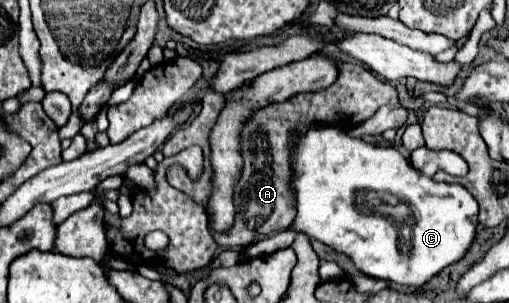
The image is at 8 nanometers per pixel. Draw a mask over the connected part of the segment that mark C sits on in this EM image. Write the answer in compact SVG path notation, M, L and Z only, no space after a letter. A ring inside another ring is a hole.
M311 124L305 134L291 134L291 168L295 172L291 178L291 192L295 194L295 220L287 230L245 248L243 252L249 258L287 248L293 244L295 236L303 232L307 234L307 238L319 240L321 244L329 246L333 252L349 256L363 274L403 286L423 286L445 266L463 258L475 238L479 206L461 184L435 182L433 178L415 170L399 150L367 144L361 138L351 138L347 130L335 126ZM389 196L393 196L397 204L407 206L405 216L389 218Z

